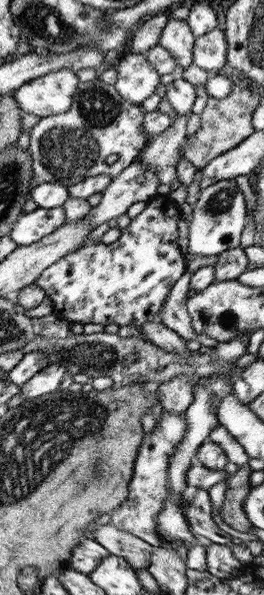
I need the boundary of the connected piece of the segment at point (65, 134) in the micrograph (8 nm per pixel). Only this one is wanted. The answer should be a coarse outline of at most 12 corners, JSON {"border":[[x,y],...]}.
{"border":[[98,77],[30,132],[41,180],[115,179],[150,137]]}

